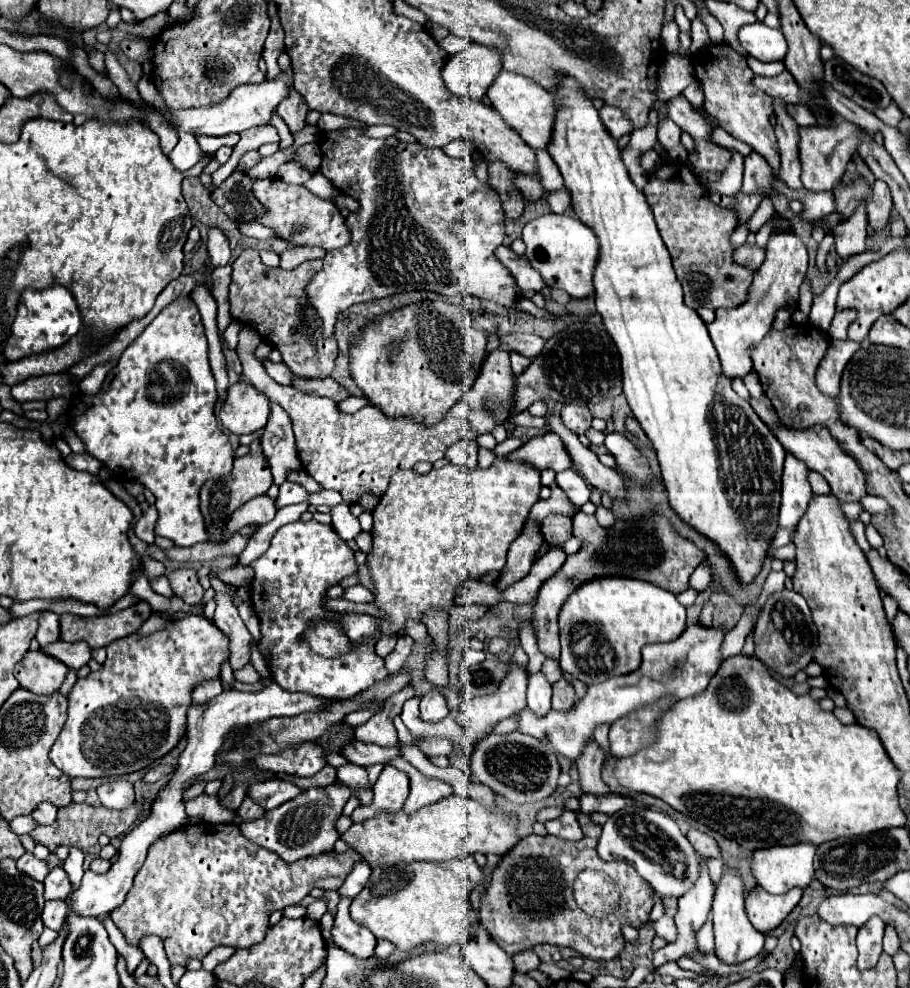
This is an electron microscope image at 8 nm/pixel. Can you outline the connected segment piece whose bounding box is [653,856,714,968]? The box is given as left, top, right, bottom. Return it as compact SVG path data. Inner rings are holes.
M700 856L700 876L694 888L690 888L678 900L678 914L676 914L678 938L674 944L666 944L662 950L653 954L654 968L670 961L677 961L684 954L696 950L694 934L706 922L706 916L710 914L710 908L712 908L712 898L714 898L714 884L708 874L706 858Z

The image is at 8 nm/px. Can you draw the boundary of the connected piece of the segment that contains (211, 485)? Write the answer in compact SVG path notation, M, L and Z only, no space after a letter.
M254 440L252 446L250 446L250 454L244 456L244 458L236 458L234 460L234 468L232 468L232 472L228 476L218 478L218 480L208 480L202 486L200 510L202 510L202 514L206 514L210 518L206 522L206 526L210 528L208 530L210 542L216 542L216 544L226 542L226 524L228 524L230 514L234 514L250 498L254 498L258 494L264 494L270 488L270 484L272 484L272 474L270 474L268 462L266 462L266 458L262 454L260 440Z

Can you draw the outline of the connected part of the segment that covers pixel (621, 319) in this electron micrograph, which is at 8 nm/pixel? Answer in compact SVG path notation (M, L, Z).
M556 76L552 94L556 94L556 116L546 150L560 168L564 186L570 190L576 216L588 224L600 240L600 258L594 272L596 308L620 352L628 406L658 454L670 506L680 518L716 542L732 560L736 574L744 582L750 582L760 572L778 528L780 476L786 452L752 406L736 396L730 378L722 376L720 360L706 324L696 310L688 308L682 300L682 286L676 280L670 254L654 224L652 208L646 196L634 186L622 162L622 150L604 128L590 96L584 96L582 86L572 76Z

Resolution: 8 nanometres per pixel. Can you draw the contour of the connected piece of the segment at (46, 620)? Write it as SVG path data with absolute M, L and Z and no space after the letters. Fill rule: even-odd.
M44 612L44 616L40 618L40 626L38 626L38 634L36 640L40 642L40 646L48 646L60 640L60 622L58 622L58 614L54 612Z

